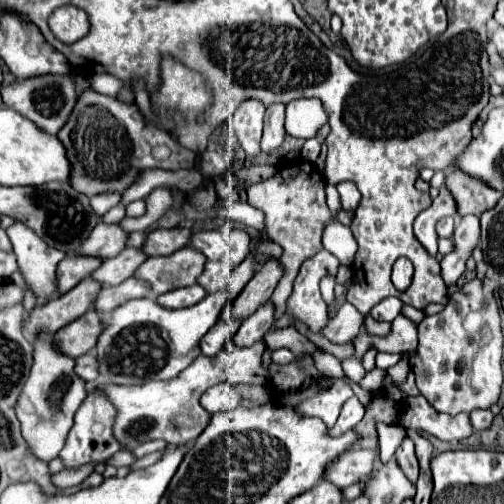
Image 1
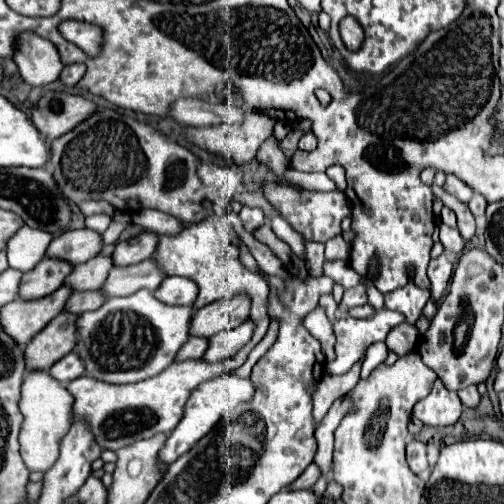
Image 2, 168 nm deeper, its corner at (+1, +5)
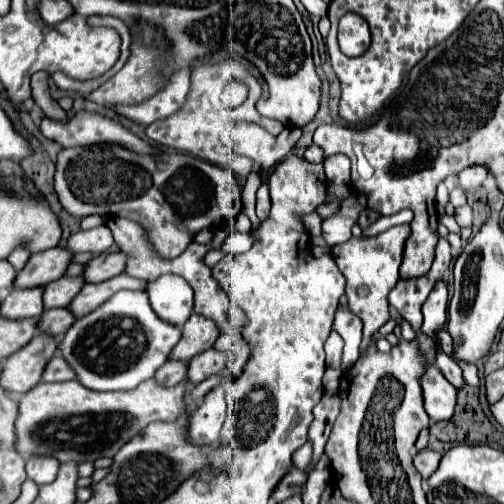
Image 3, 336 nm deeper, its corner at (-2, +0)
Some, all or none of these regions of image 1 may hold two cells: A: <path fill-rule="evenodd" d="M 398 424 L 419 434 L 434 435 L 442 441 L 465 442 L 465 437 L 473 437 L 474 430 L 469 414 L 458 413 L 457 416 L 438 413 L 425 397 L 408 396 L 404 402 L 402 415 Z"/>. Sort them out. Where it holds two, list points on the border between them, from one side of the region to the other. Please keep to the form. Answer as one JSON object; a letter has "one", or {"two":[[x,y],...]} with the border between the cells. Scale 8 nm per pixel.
{"A":"one"}

